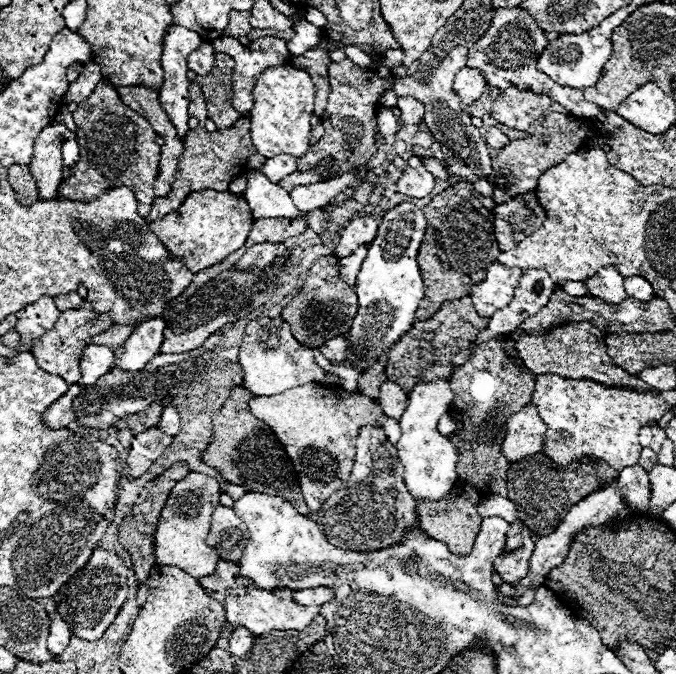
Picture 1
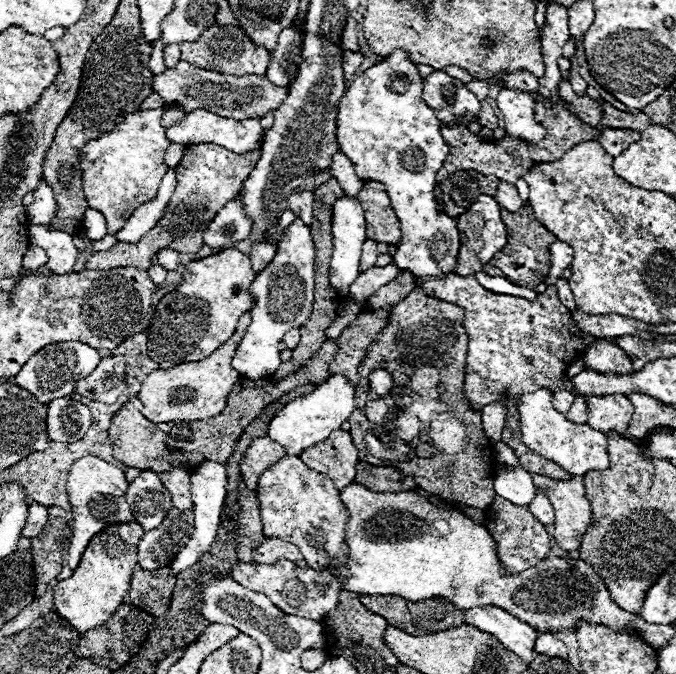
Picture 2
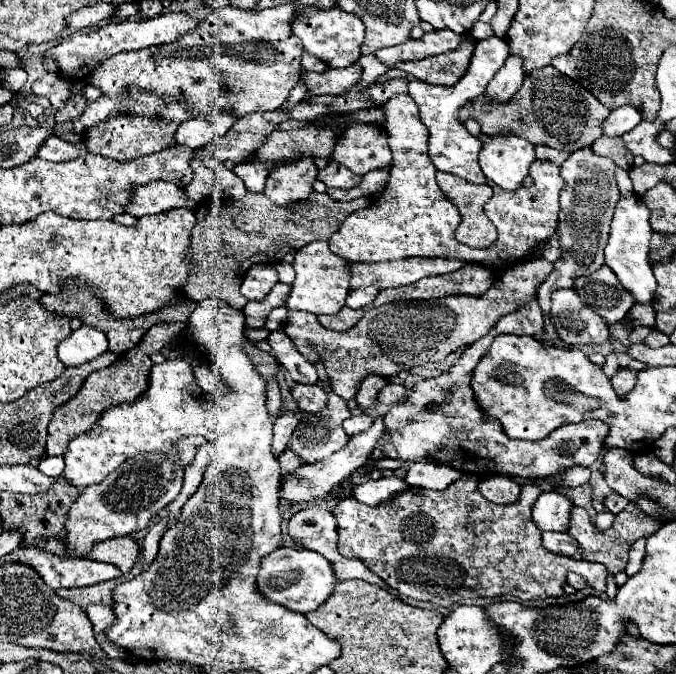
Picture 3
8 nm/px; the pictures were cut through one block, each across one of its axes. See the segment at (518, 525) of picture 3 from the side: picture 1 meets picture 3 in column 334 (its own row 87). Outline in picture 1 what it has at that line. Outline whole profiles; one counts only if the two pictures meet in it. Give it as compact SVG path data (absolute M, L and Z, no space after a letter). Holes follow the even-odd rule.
M508 86L492 102L492 118L514 130L530 130L548 110L552 98L548 94L534 94L532 90L518 90Z

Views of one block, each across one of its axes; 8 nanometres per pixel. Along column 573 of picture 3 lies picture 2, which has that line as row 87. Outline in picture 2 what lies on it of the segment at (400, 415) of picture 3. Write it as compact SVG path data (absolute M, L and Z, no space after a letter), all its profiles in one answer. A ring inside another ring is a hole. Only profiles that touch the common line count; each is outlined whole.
M436 70L428 78L424 78L424 102L436 110L436 118L440 124L450 122L466 122L478 120L482 110L480 100L456 78L448 76L442 70Z

